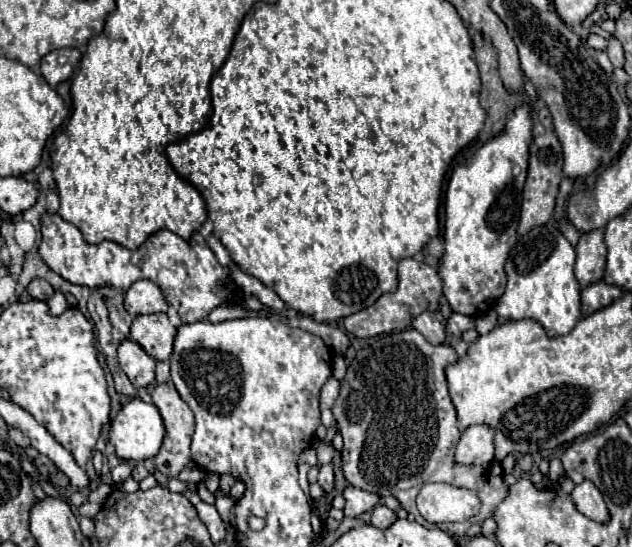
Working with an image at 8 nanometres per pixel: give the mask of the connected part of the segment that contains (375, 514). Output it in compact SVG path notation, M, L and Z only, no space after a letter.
M375 505L375 509L371 511L371 525L375 525L377 529L391 527L395 523L395 519L397 519L395 511L391 511L385 505Z

